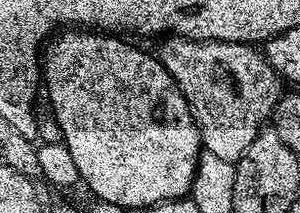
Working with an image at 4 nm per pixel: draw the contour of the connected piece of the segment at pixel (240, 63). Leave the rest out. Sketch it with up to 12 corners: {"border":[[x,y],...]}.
{"border":[[168,36],[159,62],[208,153],[232,163],[271,120],[281,78],[232,41]]}

